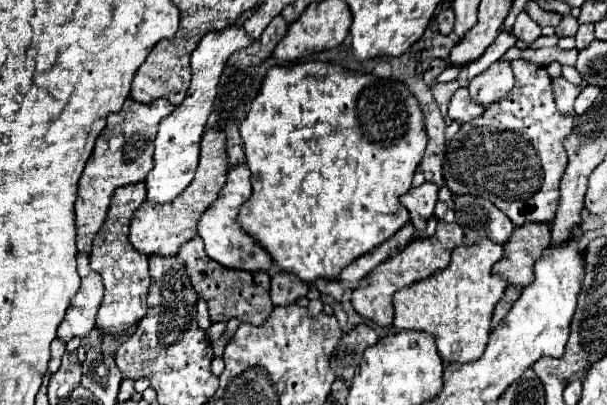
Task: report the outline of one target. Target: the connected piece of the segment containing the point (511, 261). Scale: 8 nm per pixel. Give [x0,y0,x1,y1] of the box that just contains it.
[493,224,551,288]

